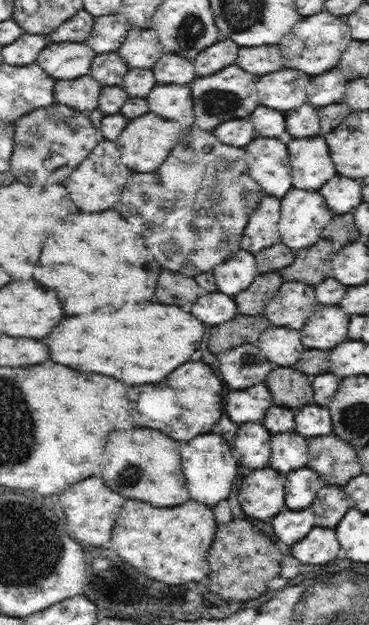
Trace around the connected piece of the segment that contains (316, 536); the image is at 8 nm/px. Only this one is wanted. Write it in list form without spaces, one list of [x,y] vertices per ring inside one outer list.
[[[315,525],[304,539],[294,543],[290,549],[292,549],[292,555],[302,563],[320,565],[320,563],[328,563],[338,555],[340,543],[336,541],[334,529],[324,529]]]

